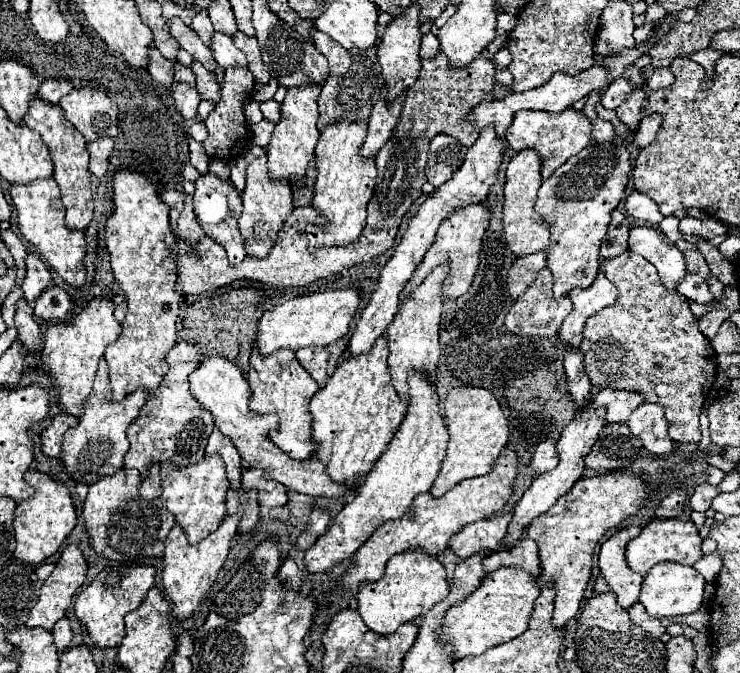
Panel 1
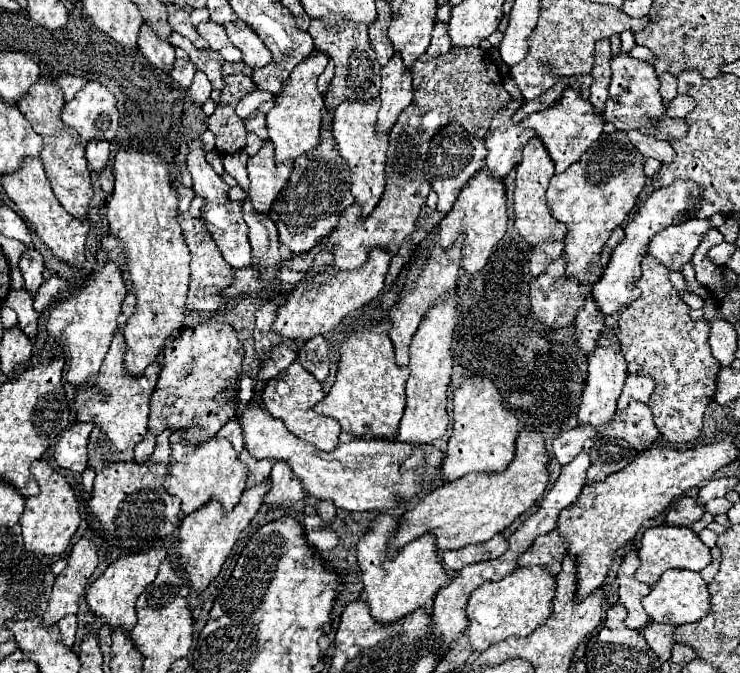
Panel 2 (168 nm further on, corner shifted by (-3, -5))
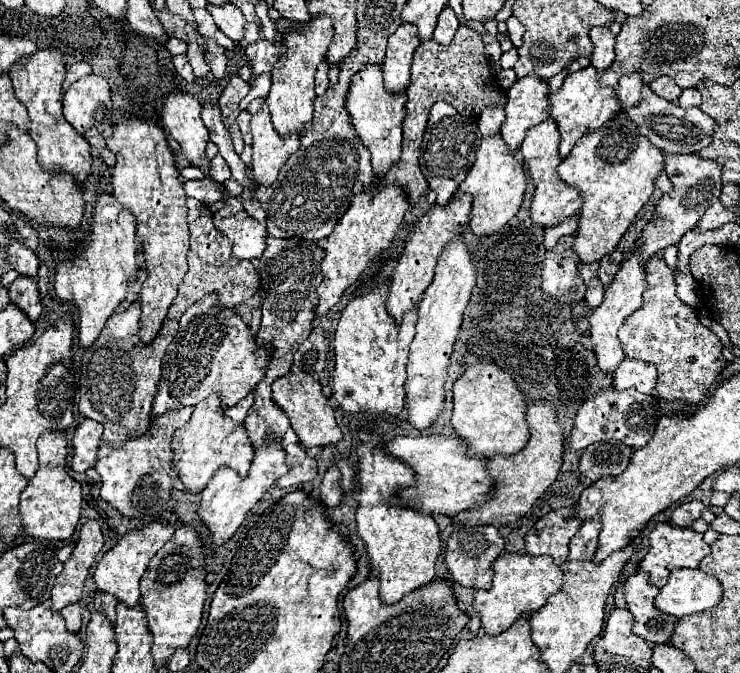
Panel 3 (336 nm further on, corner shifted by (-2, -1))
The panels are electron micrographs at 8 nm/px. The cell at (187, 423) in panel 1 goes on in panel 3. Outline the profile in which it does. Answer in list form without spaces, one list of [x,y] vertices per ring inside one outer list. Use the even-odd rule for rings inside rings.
[[[208,294],[180,318],[178,334],[162,360],[162,378],[152,416],[160,416],[170,408],[194,406],[212,392],[220,394],[222,408],[226,410],[258,386],[268,362],[270,346],[258,344],[250,326],[234,310],[218,304],[216,294]]]

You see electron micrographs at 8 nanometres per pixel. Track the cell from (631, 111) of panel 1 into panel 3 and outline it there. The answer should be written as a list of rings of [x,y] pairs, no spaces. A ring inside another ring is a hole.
[[[666,154],[666,174],[674,184],[674,190],[670,194],[664,194],[660,202],[656,204],[656,214],[660,220],[648,222],[644,232],[640,234],[638,242],[642,240],[642,252],[640,252],[640,264],[646,264],[648,258],[656,252],[662,250],[670,244],[678,244],[680,238],[698,224],[706,208],[714,204],[722,192],[722,170],[714,160],[700,158],[698,154],[688,154],[688,156],[678,156],[678,154]]]

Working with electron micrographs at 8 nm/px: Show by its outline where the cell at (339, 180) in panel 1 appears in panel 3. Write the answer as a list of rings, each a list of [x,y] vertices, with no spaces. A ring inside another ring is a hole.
[[[366,64],[350,82],[346,110],[350,112],[352,124],[356,128],[356,134],[360,136],[362,144],[372,154],[372,166],[374,174],[382,176],[390,170],[390,166],[400,158],[400,144],[402,144],[402,120],[406,116],[406,94],[392,94],[386,92],[382,82],[382,64]]]

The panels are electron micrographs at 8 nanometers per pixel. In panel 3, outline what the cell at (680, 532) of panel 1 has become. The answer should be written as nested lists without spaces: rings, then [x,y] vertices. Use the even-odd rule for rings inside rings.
[[[668,522],[656,524],[654,532],[650,534],[650,550],[640,562],[640,568],[650,576],[650,584],[662,588],[668,582],[668,574],[674,568],[698,568],[700,560],[710,554],[710,546],[702,540],[702,534],[690,530],[690,528],[678,528]]]

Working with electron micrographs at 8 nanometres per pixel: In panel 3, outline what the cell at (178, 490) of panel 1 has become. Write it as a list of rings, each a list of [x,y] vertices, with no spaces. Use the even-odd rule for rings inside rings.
[[[208,396],[194,406],[190,422],[174,432],[172,450],[178,476],[190,492],[202,492],[214,472],[222,466],[230,466],[238,474],[246,476],[254,458],[254,448],[250,444],[250,438],[246,436],[244,424],[232,424],[232,420],[224,416],[224,412],[220,410],[220,396]]]

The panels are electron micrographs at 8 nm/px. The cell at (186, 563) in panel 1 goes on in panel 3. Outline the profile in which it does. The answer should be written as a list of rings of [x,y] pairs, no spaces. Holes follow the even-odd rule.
[[[272,440],[270,444],[264,444],[262,448],[256,448],[256,458],[254,458],[254,462],[250,466],[250,472],[246,476],[238,476],[238,472],[234,472],[232,468],[220,468],[212,476],[210,484],[206,484],[206,488],[202,490],[198,516],[208,526],[214,548],[224,544],[226,540],[230,540],[234,536],[234,532],[238,530],[238,526],[242,524],[246,514],[254,508],[254,504],[288,470],[290,470],[290,466],[286,462],[286,452],[282,448],[282,440]]]

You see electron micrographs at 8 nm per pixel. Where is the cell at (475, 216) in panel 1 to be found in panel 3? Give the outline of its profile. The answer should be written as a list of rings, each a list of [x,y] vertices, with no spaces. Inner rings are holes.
[[[500,132],[484,138],[476,152],[476,162],[470,168],[466,180],[460,184],[458,192],[466,192],[474,196],[472,204],[472,234],[476,236],[488,236],[494,230],[506,226],[508,220],[512,220],[522,204],[524,192],[526,192],[526,170],[524,164],[508,150],[508,144],[502,140]]]

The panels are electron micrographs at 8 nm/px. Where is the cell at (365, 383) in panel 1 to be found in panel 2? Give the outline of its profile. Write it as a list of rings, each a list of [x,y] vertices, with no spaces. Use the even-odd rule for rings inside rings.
[[[385,320],[377,326],[365,326],[343,340],[335,384],[315,406],[317,414],[335,418],[341,428],[353,436],[391,440],[399,428],[399,420],[405,410],[405,382],[409,378],[409,368],[399,368],[395,364],[389,328],[391,322]]]

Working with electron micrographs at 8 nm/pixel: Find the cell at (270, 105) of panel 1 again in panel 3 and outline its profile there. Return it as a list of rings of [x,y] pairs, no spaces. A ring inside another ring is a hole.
[[[242,110],[242,112],[240,112],[240,116],[238,116],[238,126],[240,126],[240,132],[243,134],[244,143],[248,145],[252,144],[250,118],[252,118],[252,114],[250,114],[250,112],[246,112],[246,110]]]

